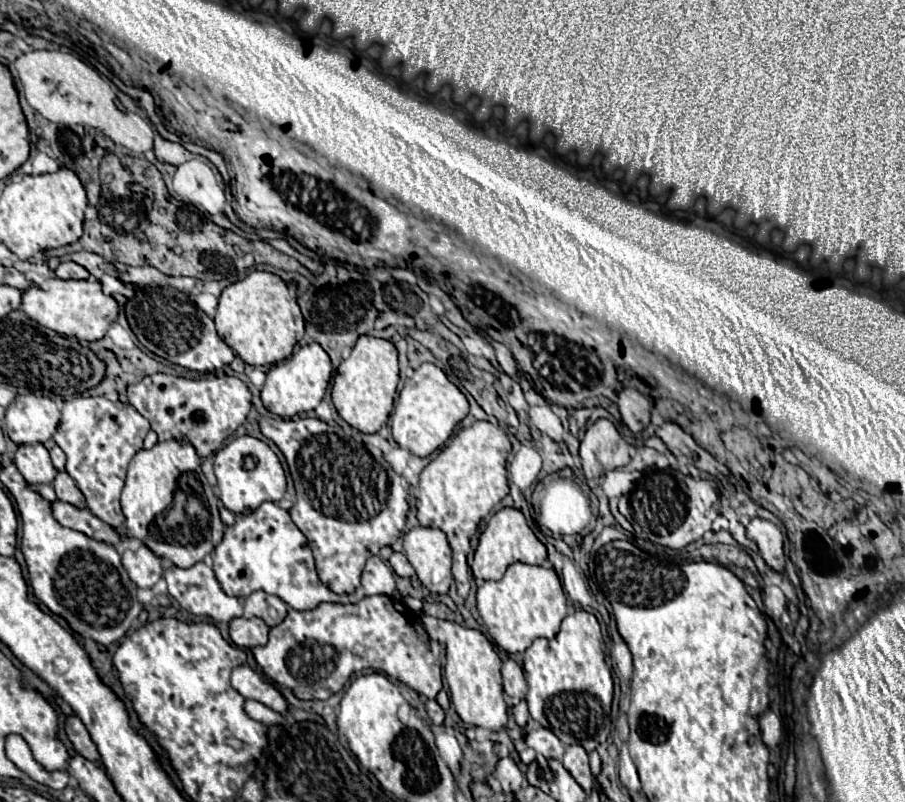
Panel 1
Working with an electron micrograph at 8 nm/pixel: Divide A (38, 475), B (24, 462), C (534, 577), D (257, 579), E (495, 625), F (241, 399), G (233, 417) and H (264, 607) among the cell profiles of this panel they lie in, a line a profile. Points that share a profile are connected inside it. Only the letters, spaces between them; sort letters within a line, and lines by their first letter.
A B
C E
D
F G
H

